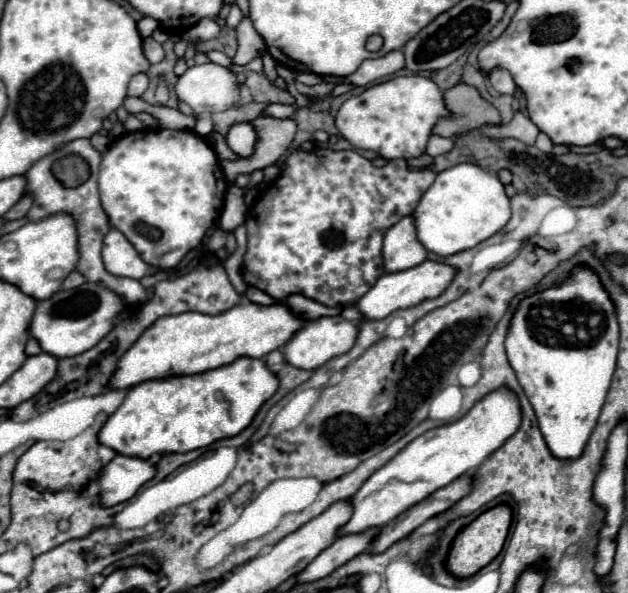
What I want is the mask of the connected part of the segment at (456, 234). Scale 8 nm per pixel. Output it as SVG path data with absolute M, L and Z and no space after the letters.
M458 164L440 172L424 192L414 214L418 242L438 256L450 256L478 246L500 232L510 220L510 200L498 176L484 172L476 164Z

